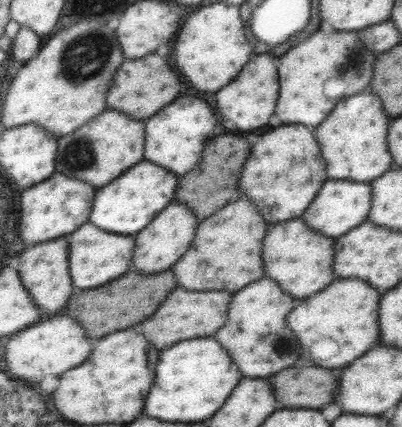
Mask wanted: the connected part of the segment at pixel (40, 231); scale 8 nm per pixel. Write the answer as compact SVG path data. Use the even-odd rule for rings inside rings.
M65 174L51 175L37 186L31 186L21 194L21 220L19 232L25 244L39 244L53 238L67 237L74 233L82 224L89 222L92 205L97 189L79 178L71 178Z

